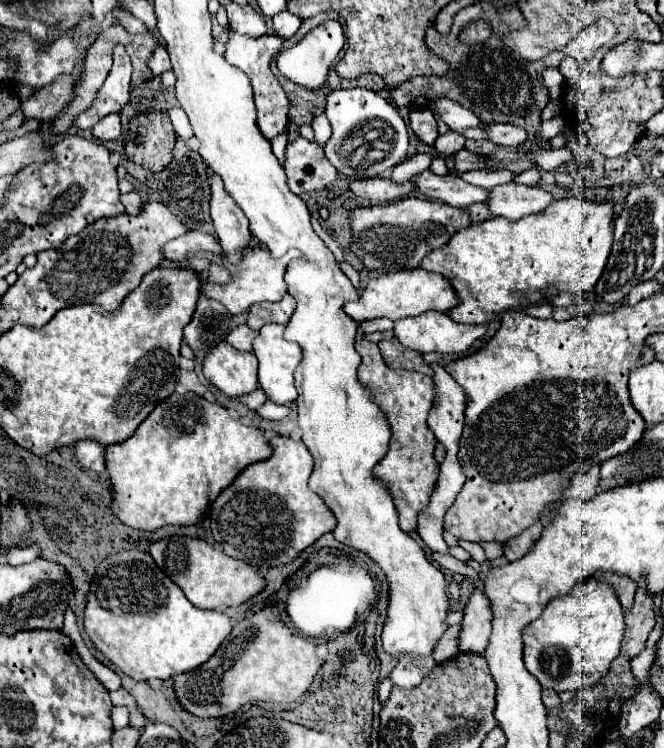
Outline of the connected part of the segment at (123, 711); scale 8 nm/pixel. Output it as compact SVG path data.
M116 706L116 708L112 710L112 722L114 722L114 728L124 728L124 726L128 726L128 722L130 722L130 712L128 712L128 708L126 708L126 706Z

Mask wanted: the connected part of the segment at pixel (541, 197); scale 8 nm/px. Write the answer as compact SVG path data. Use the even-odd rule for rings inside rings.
M502 184L490 190L488 208L494 216L504 216L508 220L520 220L530 214L544 212L554 202L554 196L538 186L524 184Z

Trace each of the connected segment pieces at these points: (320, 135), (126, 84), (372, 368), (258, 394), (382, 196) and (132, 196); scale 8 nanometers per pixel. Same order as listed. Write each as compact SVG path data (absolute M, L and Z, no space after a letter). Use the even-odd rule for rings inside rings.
M320 114L320 116L316 116L316 118L312 120L312 128L314 128L314 136L316 136L316 140L318 140L320 144L324 144L324 142L330 138L330 134L332 134L330 122L328 122L328 118L326 118L324 114Z
M122 46L114 48L114 66L104 82L104 86L98 90L98 96L90 110L82 112L78 116L76 126L80 130L92 130L94 124L98 124L104 116L112 112L120 112L128 100L130 100L130 76L132 76L132 62L130 56Z
M356 340L354 346L356 346L356 352L362 356L358 378L362 380L362 384L368 384L368 388L374 392L374 398L378 400L380 408L388 416L390 430L392 430L390 450L376 464L374 474L382 482L386 482L386 488L390 490L394 498L396 510L400 514L400 528L412 534L416 532L420 512L430 504L430 498L438 480L438 462L434 460L434 448L438 440L426 424L428 414L434 406L436 386L434 386L434 380L426 374L420 374L416 370L398 370L398 368L386 366L378 346L370 340Z
M262 389L255 390L254 392L240 396L238 398L242 404L246 404L250 410L258 410L268 398L266 398L266 394L264 394L264 391Z
M366 178L366 180L350 182L350 190L358 198L366 198L372 204L386 204L386 202L398 200L402 196L408 196L414 188L411 181L406 184L396 184L390 178Z
M128 192L128 194L122 194L120 196L124 208L128 214L138 214L142 212L142 196L138 192Z

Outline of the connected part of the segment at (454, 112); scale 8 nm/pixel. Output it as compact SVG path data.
M436 100L430 104L432 110L436 110L442 120L448 124L448 128L452 132L464 132L466 128L478 128L480 126L480 120L474 112L462 108L460 104L454 104L452 100Z

